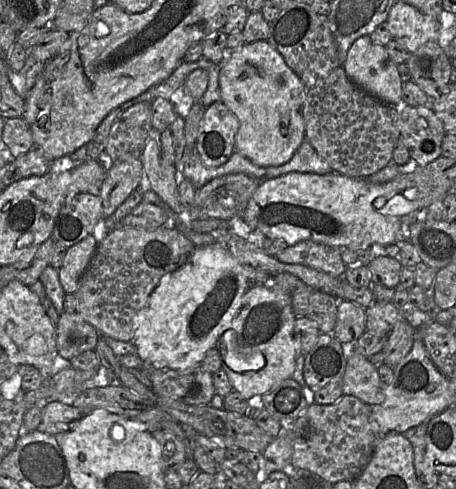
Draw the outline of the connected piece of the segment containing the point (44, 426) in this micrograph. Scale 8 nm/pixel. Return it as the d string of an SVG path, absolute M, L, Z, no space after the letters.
M59 401L48 402L38 430L54 436L72 429L84 416L78 408Z

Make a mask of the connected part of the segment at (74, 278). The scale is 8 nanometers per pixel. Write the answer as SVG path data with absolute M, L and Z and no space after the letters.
M91 234L68 248L61 267L59 281L66 294L75 294L79 282L96 252L97 240Z

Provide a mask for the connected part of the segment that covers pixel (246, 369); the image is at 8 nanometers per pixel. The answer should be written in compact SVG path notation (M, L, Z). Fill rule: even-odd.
M268 285L251 286L242 299L239 314L232 320L230 330L225 331L218 343L221 355L221 368L224 370L234 390L248 400L254 395L264 395L284 380L292 378L297 357L300 355L293 335L296 316L291 300L286 293Z

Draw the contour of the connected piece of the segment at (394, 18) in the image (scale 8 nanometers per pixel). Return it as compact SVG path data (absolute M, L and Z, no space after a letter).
M395 2L386 23L392 39L403 45L410 54L424 44L436 43L440 38L437 18L403 2Z

